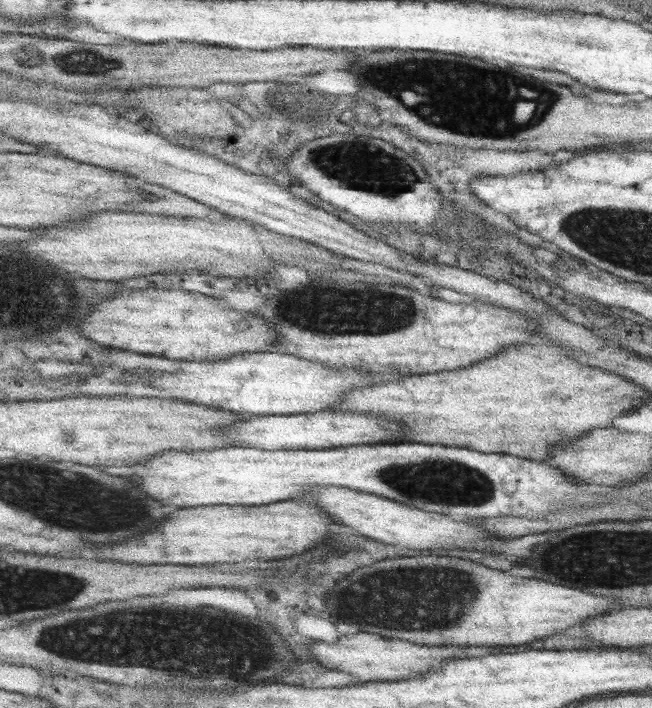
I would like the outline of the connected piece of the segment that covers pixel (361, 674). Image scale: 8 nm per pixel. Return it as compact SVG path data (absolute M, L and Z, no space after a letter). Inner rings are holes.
M366 631L350 636L341 635L335 643L316 642L318 644L310 644L310 650L314 648L316 658L320 658L332 670L349 673L366 683L410 680L432 670L440 670L445 662L458 659L459 650L461 650L461 647L452 645L428 646L416 644L409 640L389 639Z

